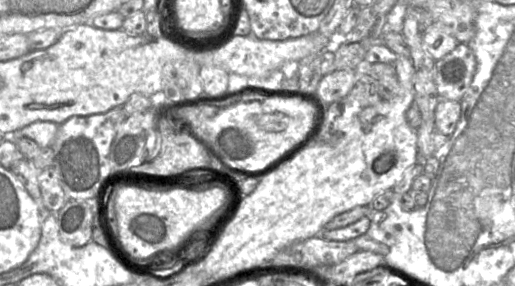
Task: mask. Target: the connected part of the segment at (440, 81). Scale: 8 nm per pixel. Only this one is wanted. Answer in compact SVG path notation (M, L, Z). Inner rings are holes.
M459 43L435 63L435 86L439 99L460 101L470 87L476 60L466 43Z

